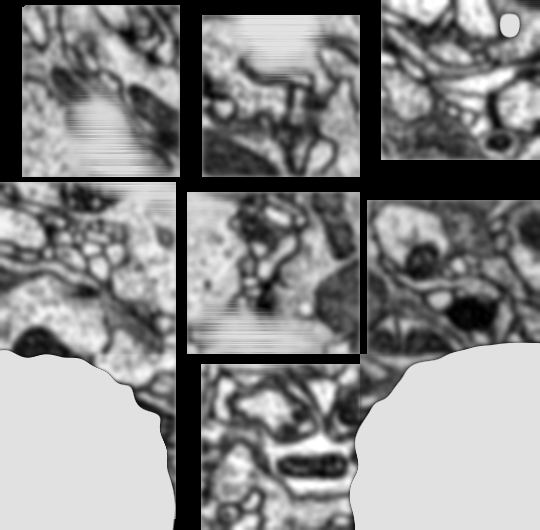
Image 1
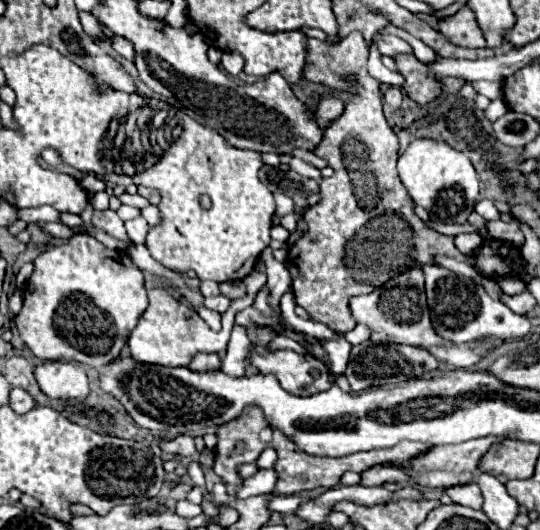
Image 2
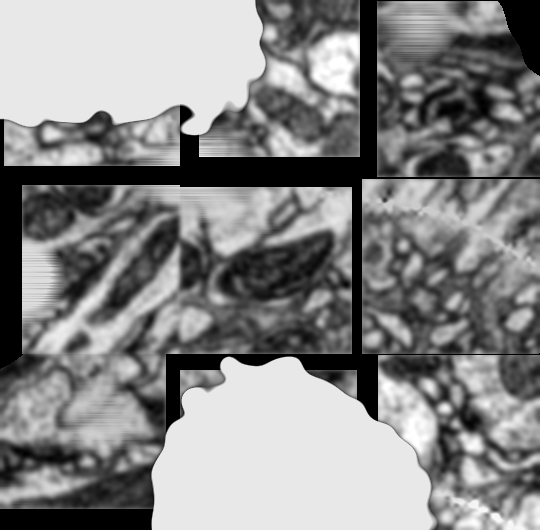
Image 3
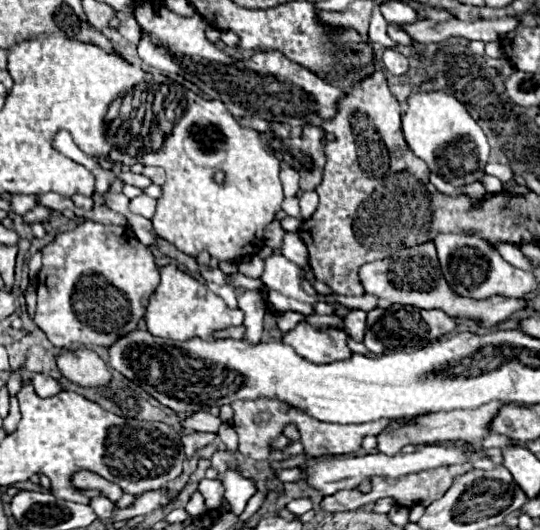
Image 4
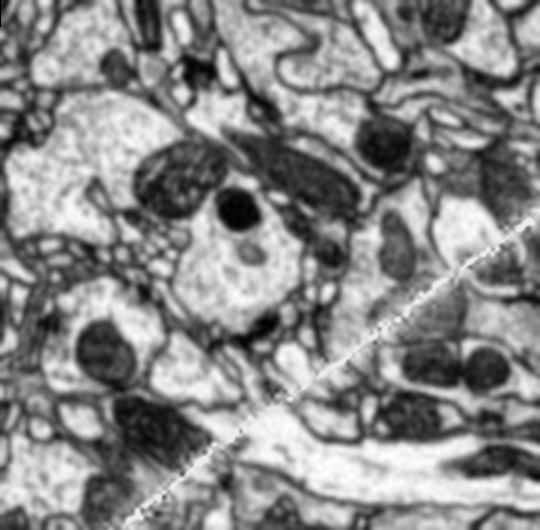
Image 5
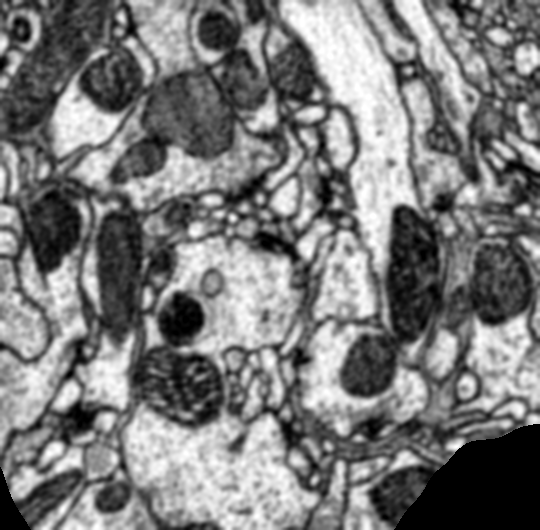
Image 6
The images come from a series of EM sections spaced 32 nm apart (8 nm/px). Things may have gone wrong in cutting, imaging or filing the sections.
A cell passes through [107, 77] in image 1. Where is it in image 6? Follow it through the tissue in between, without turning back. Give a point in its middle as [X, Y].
[104, 420]

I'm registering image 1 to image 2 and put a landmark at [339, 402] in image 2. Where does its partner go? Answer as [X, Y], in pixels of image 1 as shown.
[326, 444]

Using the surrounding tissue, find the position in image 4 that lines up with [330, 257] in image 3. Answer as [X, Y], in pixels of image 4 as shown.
[237, 396]

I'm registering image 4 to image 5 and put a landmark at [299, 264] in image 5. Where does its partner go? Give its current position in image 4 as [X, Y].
[277, 181]

